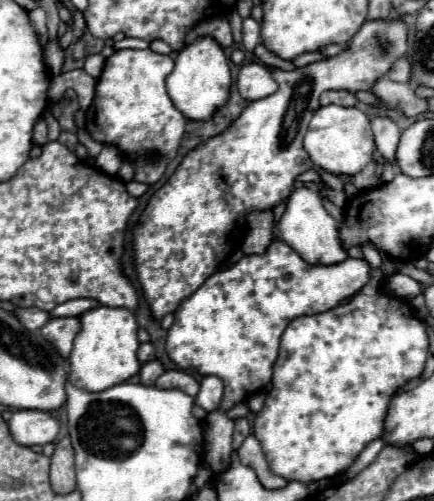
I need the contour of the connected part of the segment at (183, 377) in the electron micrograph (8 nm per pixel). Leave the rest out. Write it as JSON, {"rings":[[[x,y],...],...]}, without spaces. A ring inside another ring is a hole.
{"rings":[[[167,370],[163,372],[157,382],[155,382],[157,388],[177,388],[177,390],[183,390],[185,394],[189,396],[197,396],[199,392],[199,382],[193,374],[185,372],[185,370]]]}

